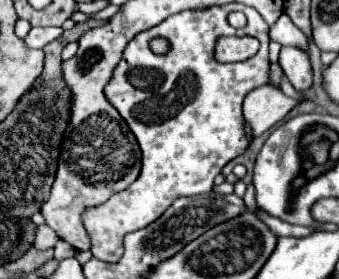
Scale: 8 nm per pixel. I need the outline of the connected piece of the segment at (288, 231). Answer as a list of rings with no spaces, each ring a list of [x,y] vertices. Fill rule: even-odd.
[[[255,209],[255,213],[257,213],[257,217],[273,231],[273,235],[277,235],[277,237],[307,237],[307,235],[319,231],[317,227],[311,227],[311,229],[309,229],[309,227],[285,223],[285,221],[281,221],[281,219],[277,219],[277,217],[271,217],[269,213],[265,213],[265,211],[261,211],[261,209]]]

